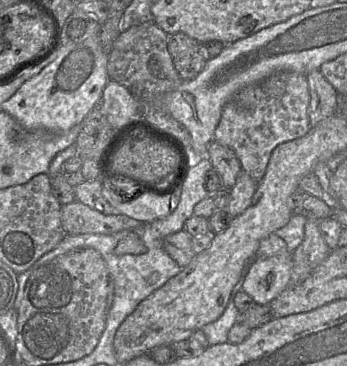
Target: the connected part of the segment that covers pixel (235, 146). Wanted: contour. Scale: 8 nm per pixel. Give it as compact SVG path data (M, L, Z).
M283 71L239 90L224 106L213 141L231 148L245 171L256 182L265 171L276 146L304 136L311 128L307 76Z

